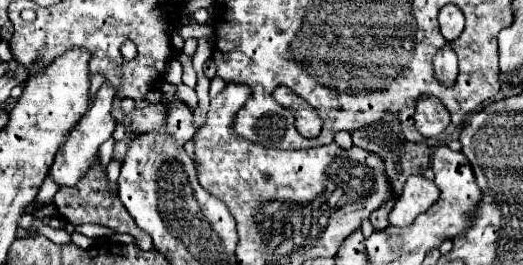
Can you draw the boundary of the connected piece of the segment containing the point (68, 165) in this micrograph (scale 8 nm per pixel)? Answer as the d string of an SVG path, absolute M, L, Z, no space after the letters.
M105 86L97 92L93 106L87 110L87 114L83 114L83 118L73 126L67 142L63 144L63 148L59 150L59 154L55 156L55 162L49 170L49 178L57 184L57 186L75 186L79 182L79 178L83 178L83 174L87 174L87 170L91 170L91 166L97 162L97 154L99 148L105 140L111 138L113 130L115 130L115 120L111 118L111 102L115 96L115 88Z

